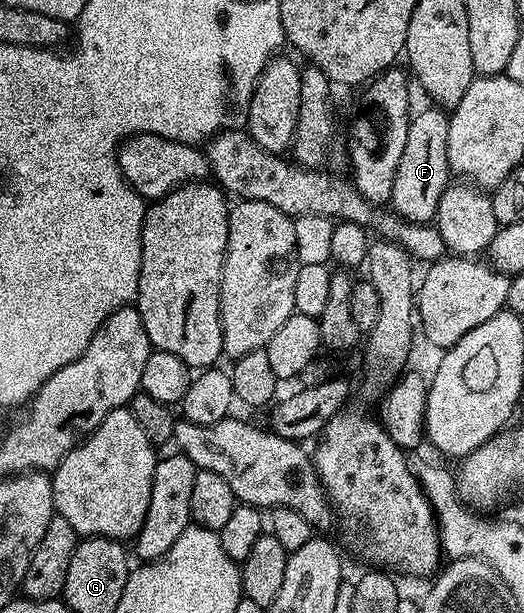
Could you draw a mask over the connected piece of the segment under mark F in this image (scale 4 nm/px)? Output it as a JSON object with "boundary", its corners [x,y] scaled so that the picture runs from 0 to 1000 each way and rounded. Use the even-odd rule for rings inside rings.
{"boundary":[[[817,176],[786,188],[777,209],[777,237],[761,254],[761,276],[754,281],[754,307],[746,307],[746,343],[775,362],[819,365],[834,354],[838,326],[861,300],[861,279],[853,261],[853,209],[857,186],[840,176]]]}

